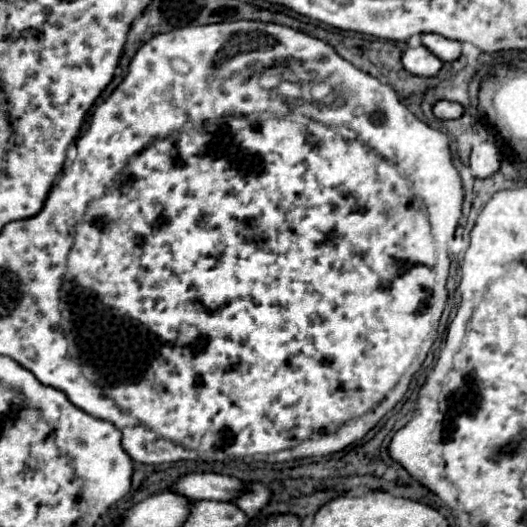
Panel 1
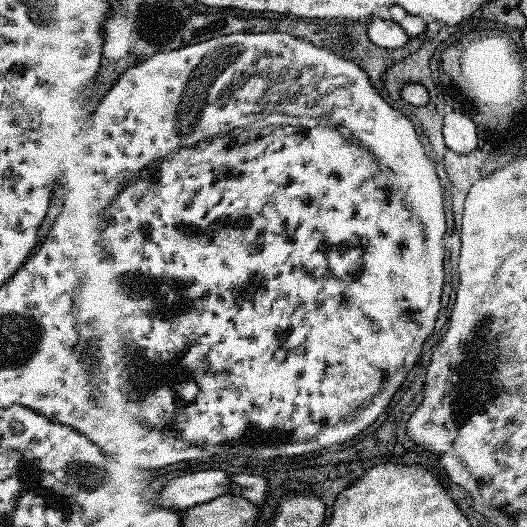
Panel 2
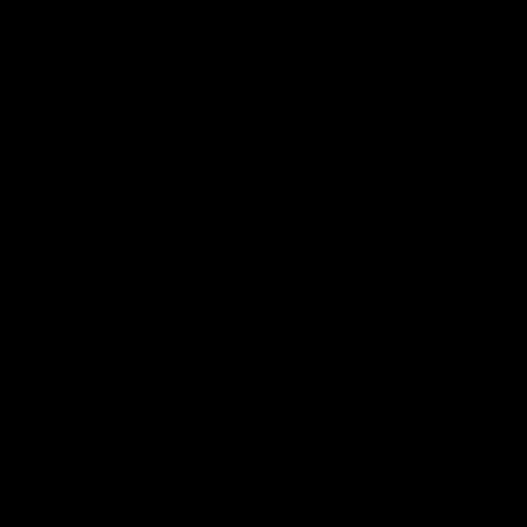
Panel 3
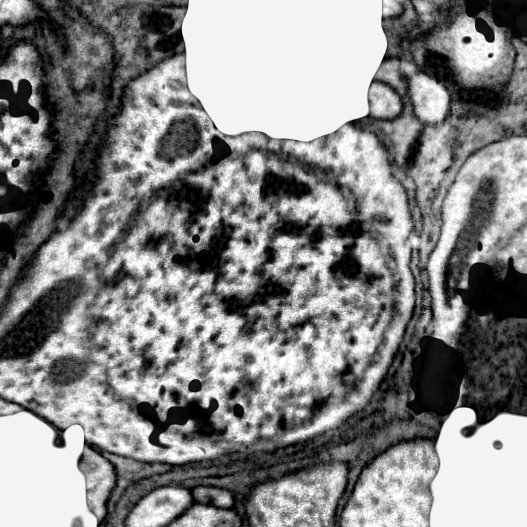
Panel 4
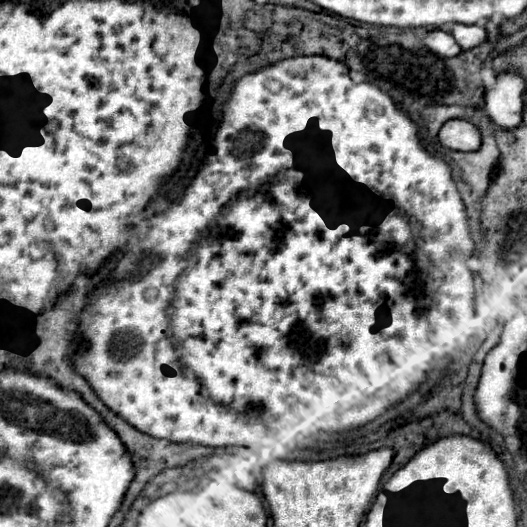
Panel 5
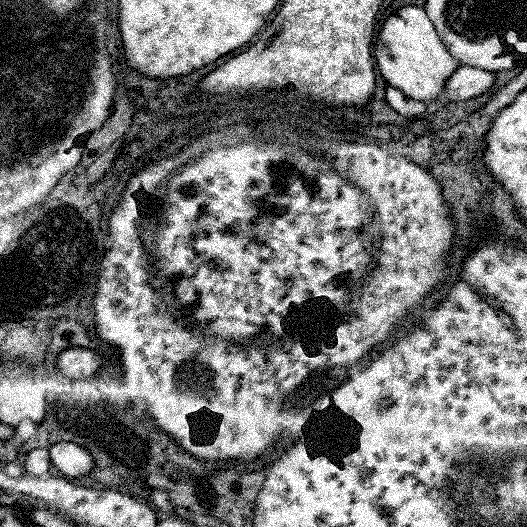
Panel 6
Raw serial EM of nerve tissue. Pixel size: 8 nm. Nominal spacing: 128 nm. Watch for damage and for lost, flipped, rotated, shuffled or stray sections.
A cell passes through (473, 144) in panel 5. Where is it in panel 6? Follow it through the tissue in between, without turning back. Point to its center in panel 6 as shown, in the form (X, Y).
(78, 361)

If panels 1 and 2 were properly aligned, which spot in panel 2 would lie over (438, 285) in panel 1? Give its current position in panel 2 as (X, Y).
(438, 278)

